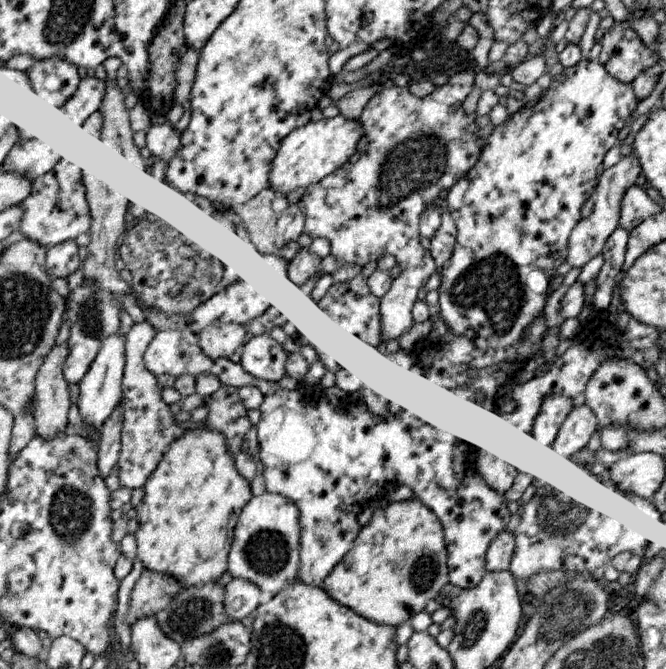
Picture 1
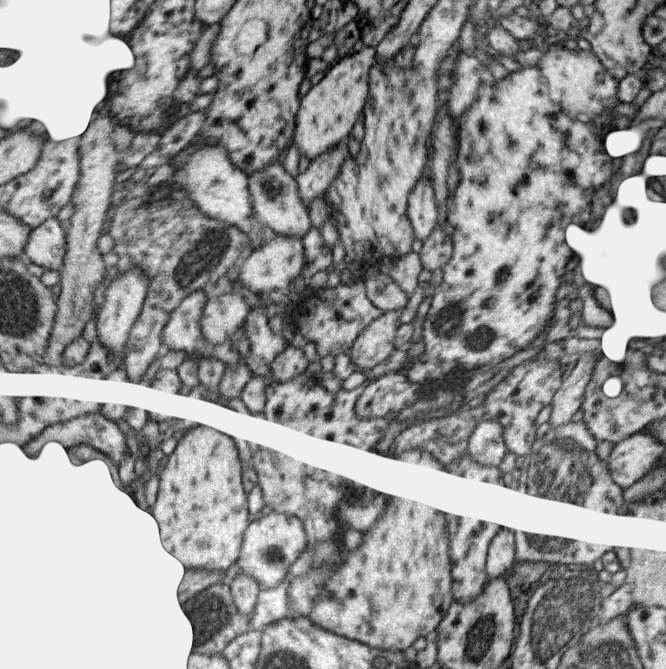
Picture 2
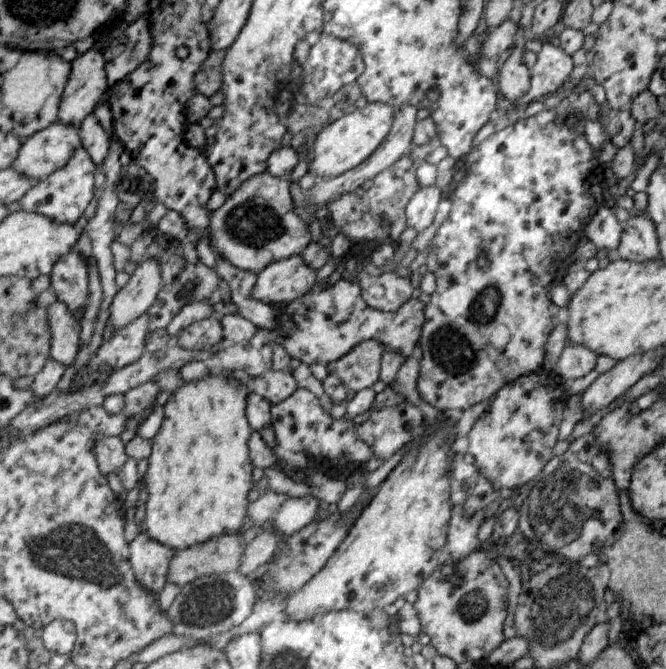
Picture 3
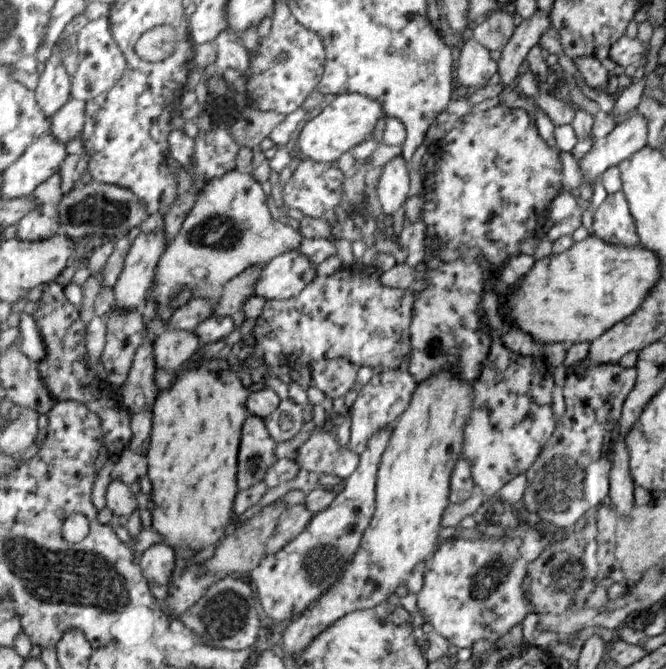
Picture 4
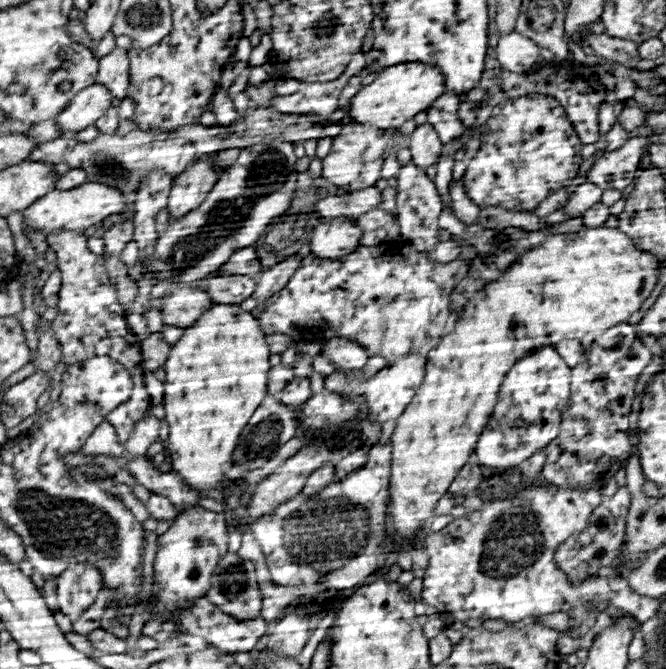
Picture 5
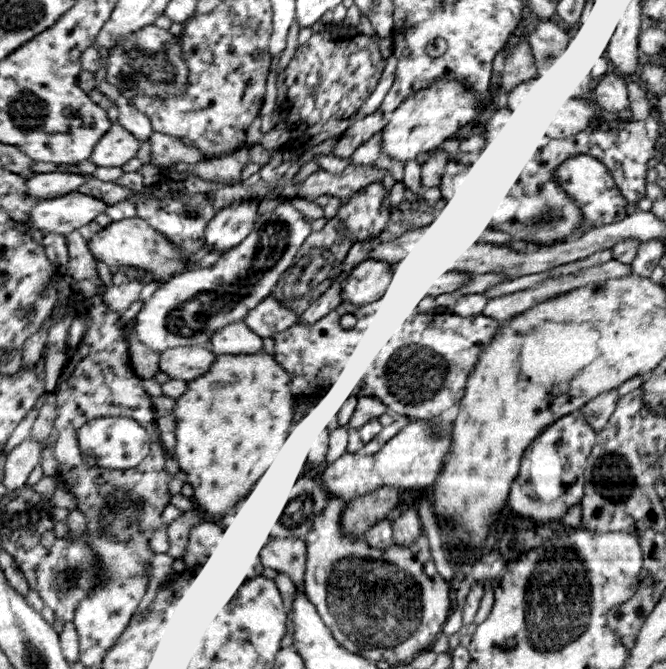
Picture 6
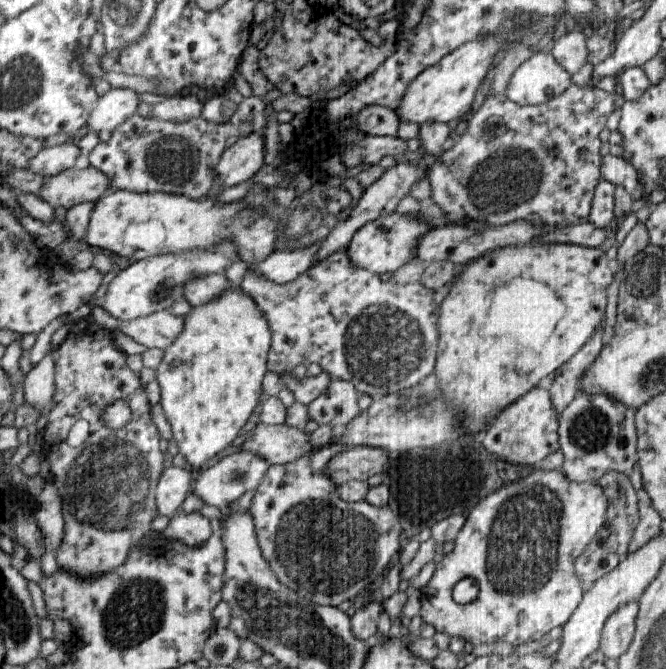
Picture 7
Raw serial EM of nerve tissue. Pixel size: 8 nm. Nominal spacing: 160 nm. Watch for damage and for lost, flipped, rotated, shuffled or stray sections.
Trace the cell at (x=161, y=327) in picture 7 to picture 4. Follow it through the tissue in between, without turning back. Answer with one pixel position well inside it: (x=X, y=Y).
(x=174, y=348)

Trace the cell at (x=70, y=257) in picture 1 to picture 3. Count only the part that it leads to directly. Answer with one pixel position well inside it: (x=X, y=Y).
(x=70, y=279)

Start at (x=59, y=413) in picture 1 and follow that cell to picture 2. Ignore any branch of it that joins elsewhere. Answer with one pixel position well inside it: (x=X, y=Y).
(x=85, y=270)

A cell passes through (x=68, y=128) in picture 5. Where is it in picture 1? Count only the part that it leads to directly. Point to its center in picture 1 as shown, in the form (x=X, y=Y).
(x=4, y=190)

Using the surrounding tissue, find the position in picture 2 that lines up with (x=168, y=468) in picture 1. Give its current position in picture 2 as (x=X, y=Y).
(x=173, y=482)

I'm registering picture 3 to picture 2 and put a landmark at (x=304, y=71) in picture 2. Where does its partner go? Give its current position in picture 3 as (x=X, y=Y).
(x=297, y=118)

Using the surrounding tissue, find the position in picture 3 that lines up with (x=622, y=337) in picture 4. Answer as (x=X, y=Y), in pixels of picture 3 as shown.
(x=637, y=364)

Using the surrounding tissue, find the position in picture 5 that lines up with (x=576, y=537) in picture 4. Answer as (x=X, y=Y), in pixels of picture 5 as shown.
(x=585, y=525)

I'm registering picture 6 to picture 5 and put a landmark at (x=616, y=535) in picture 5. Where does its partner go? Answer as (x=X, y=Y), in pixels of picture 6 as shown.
(x=654, y=603)

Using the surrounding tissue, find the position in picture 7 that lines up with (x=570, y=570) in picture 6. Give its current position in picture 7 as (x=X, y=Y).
(x=533, y=523)

